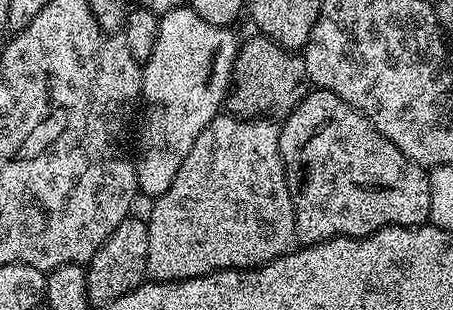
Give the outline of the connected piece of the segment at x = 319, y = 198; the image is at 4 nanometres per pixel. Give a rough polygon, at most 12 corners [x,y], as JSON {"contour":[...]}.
{"contour":[[334,92],[283,119],[304,246],[430,219],[429,171]]}

